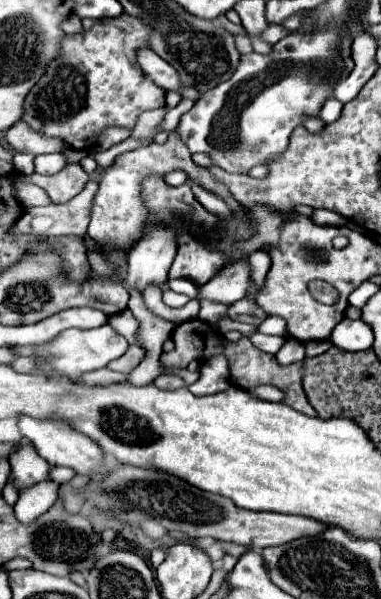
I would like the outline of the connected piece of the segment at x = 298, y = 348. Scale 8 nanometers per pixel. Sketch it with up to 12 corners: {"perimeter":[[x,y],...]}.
{"perimeter":[[288,337],[276,353],[278,363],[290,365],[304,359],[304,345]]}

